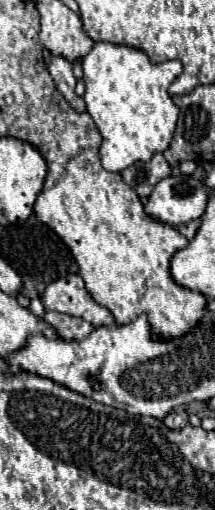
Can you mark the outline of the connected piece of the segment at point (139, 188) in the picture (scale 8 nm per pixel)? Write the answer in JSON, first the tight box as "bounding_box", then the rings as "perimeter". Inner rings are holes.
{"bounding_box":[123,153,171,197],"perimeter":[[[157,153],[151,161],[147,163],[135,163],[127,167],[123,173],[123,181],[137,191],[139,197],[149,197],[153,187],[171,175],[171,165],[165,161],[161,153]]]}

